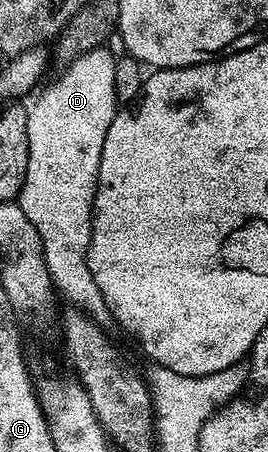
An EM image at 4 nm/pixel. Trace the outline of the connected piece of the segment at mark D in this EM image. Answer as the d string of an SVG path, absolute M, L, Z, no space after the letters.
M106 46L88 50L67 63L61 70L62 77L51 88L41 89L42 97L28 108L28 170L24 178L22 193L16 203L28 214L28 222L36 226L36 234L42 239L44 262L48 266L48 274L52 278L55 289L70 299L75 308L81 308L91 320L106 326L112 317L104 298L100 294L100 286L92 278L92 270L88 270L88 246L90 245L90 222L94 214L94 192L98 188L98 167L100 154L104 150L104 138L108 134L108 126L112 126L112 118L119 107L117 94L114 92L116 56Z

